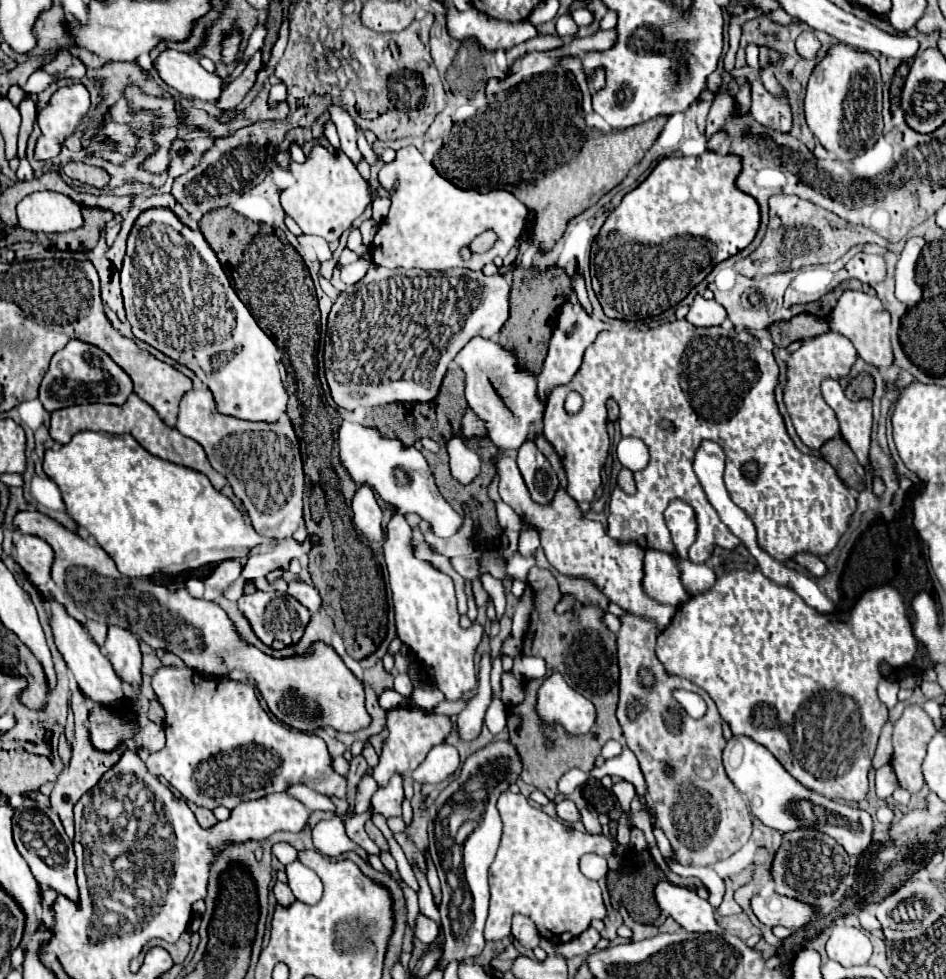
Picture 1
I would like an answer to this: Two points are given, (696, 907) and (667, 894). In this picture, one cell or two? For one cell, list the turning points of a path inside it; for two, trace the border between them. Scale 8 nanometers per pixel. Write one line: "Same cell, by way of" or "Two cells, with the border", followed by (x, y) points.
Same cell, by way of (682, 905)

